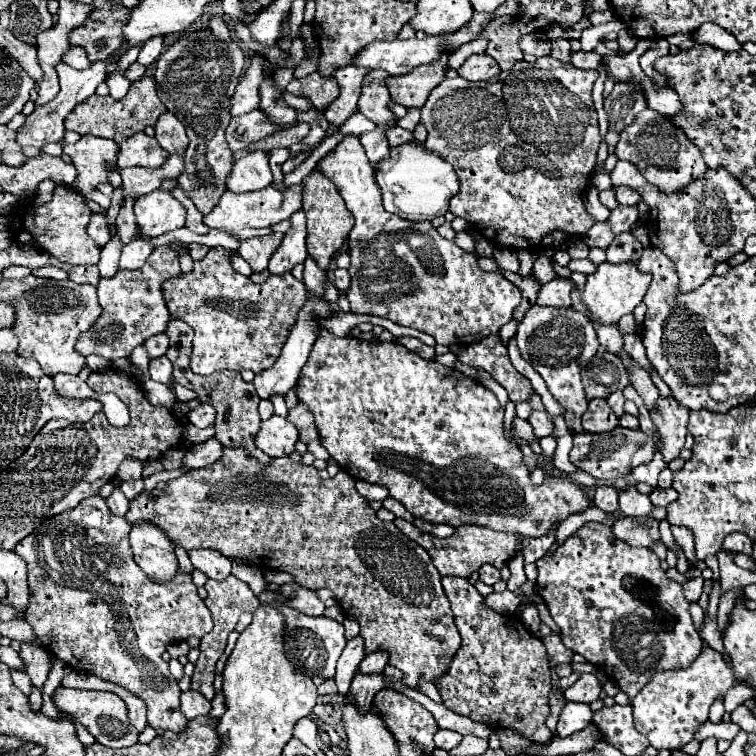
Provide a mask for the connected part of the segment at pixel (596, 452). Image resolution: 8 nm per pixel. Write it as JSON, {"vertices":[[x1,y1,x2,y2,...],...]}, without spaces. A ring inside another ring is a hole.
{"vertices":[[616,427,612,433,576,433,574,447,570,451,570,461,576,469,590,473,600,481,614,481,618,477,626,477,636,465,652,461,656,455,656,435,644,435,638,429,638,435,626,435,626,427]]}

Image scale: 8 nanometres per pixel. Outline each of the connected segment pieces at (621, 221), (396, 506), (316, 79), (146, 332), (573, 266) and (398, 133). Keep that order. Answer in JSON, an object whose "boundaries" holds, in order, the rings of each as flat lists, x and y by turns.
{"boundaries":[[[618,205,608,217,608,225,610,225,612,233,616,233,616,235,624,233,624,231,630,231,636,221,638,221,636,207,622,207,622,205]],[[386,497,382,503,384,503,384,509,392,511,396,517,400,517,400,519,406,519,406,521,412,521,412,519,414,519,414,517,412,517,412,515,410,515,410,513,408,513,408,511,406,511,406,509,404,509,404,507,402,507,398,501,396,501,396,499,392,499,392,497]],[[316,71,304,79,292,79,286,91,308,99,316,109,324,111,340,95,340,85,334,77,320,77,320,73]],[[162,245,152,251,152,255,148,257,148,261,144,263,142,269,134,269,134,271,118,269,118,273,114,277,100,279,98,299,100,299,100,305,104,311,102,311,102,317,92,325,90,333,86,331,80,335,80,339,76,343,76,351,84,357,94,353,108,361,114,361,120,357,128,357,148,337,162,333,170,321,170,313,166,309,166,301,162,295,162,283,172,277,178,277,178,275,180,275,178,251,172,249,170,245]],[[572,259,572,261,568,263,568,269,570,269,570,271,578,271,578,273,588,275,588,273,596,271,596,265,594,265,590,259]],[[396,125,396,127,392,127,392,129,386,131,386,137,388,137,390,147,396,147,396,145,402,145,406,141,412,141,412,131,406,131,406,129,402,129,402,127]]]}

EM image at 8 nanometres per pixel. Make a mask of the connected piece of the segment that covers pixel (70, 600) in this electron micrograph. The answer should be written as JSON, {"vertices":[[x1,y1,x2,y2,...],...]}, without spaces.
{"vertices":[[88,497,72,511,48,519,44,525,36,527,14,553,20,555,28,565,28,583,34,591,34,599,26,609,24,619,32,625,36,641,50,651,60,661,68,663,76,671,86,671,104,681,128,689,132,695,146,703,148,725,162,731,182,733,188,725,186,717,180,713,180,687,162,661,162,653,168,643,184,641,194,633,194,637,204,637,212,629,212,617,198,597,196,585,190,575,182,571,166,583,158,585,146,577,146,573,134,563,128,545,130,523,124,517,110,513,102,497]]}

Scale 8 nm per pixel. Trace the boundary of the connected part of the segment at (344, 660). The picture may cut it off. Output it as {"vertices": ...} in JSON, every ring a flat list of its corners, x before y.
{"vertices":[[354,637,354,639,350,639,346,643,346,647,344,647,344,651,342,651,340,659,338,659,338,665,336,665,334,681,338,685,340,695,348,693,352,677,356,675,358,665,360,665,362,659,364,659,364,641,360,637]]}

